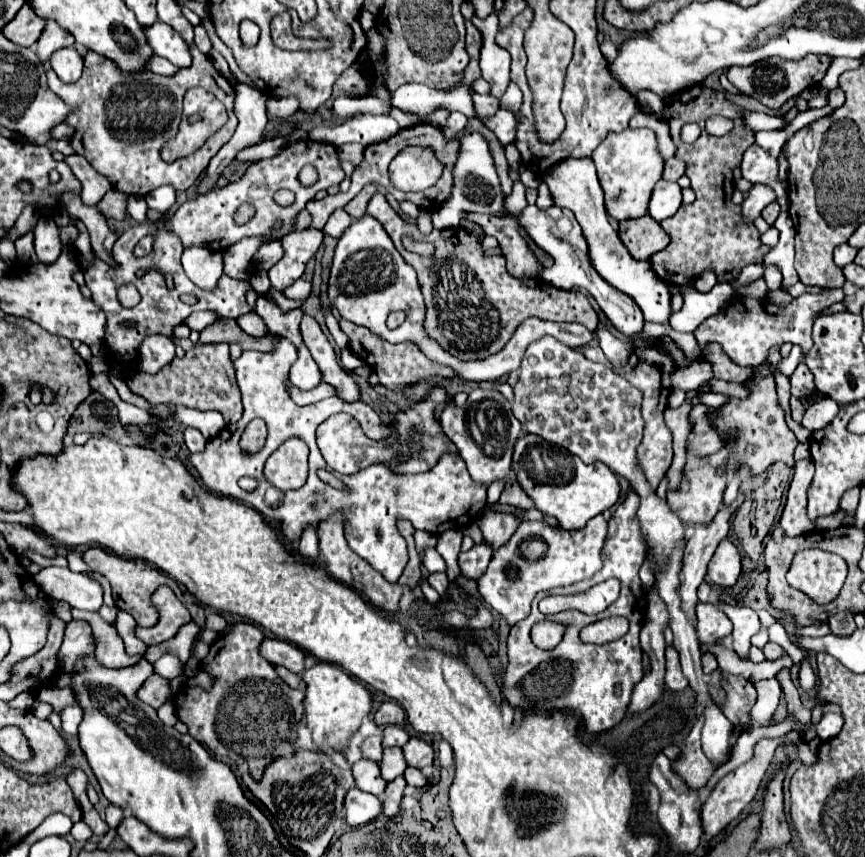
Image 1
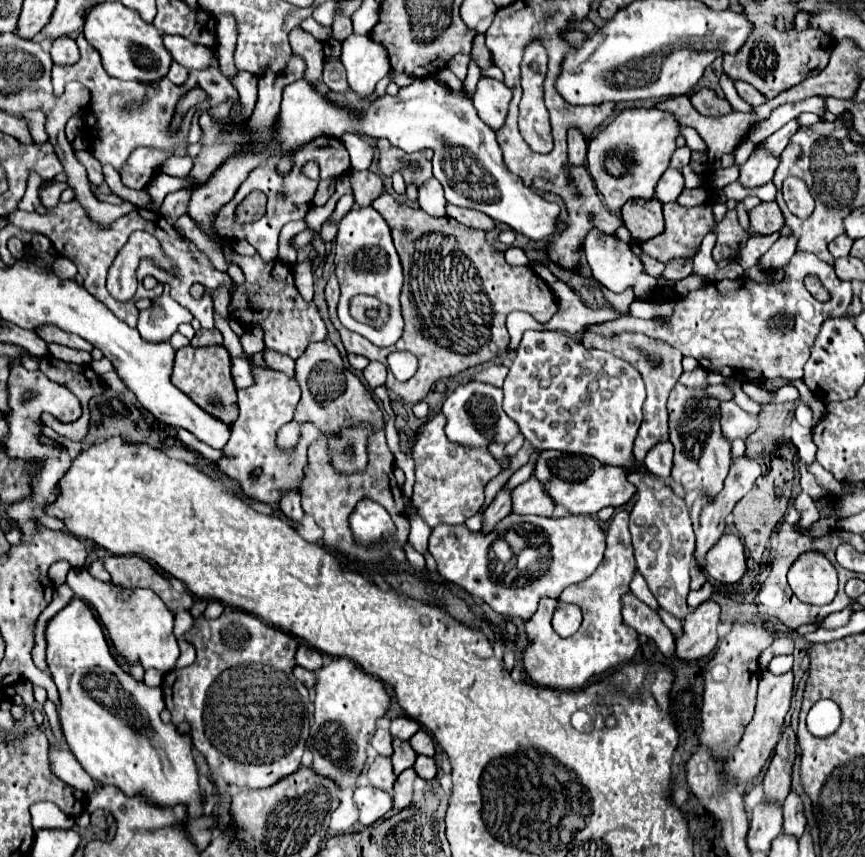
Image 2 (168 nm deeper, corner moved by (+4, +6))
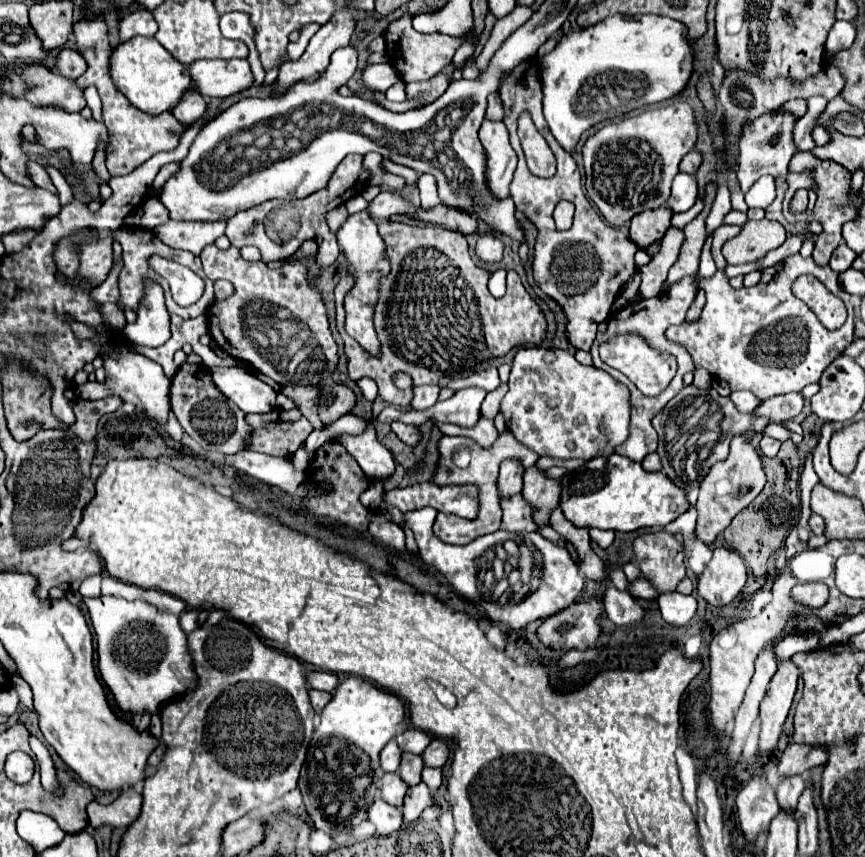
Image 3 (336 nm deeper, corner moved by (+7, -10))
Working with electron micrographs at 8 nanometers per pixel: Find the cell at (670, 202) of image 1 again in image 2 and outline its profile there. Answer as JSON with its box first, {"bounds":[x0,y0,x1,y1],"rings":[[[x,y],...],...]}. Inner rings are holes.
{"bounds":[655,168,685,204],"rings":[[[669,168],[669,170],[663,174],[663,178],[659,180],[659,184],[657,184],[655,198],[661,200],[663,204],[667,204],[667,202],[675,202],[677,196],[683,192],[683,188],[685,188],[685,180],[683,180],[681,170]]]}

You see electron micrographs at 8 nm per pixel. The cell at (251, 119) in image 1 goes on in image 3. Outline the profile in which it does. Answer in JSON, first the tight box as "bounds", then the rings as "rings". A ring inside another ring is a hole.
{"bounds":[140,198,170,228],"rings":[[[150,198],[148,202],[144,202],[142,220],[140,220],[142,228],[156,228],[168,220],[170,220],[170,216],[166,212],[166,206],[158,198]]]}

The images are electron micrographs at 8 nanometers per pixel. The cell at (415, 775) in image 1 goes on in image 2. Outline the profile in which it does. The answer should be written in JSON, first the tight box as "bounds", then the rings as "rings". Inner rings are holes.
{"bounds":[413,756,437,780],"rings":[[[417,756],[417,762],[413,766],[419,774],[419,778],[425,778],[425,780],[431,780],[435,778],[437,774],[437,766],[435,766],[435,760],[429,758],[429,756]]]}

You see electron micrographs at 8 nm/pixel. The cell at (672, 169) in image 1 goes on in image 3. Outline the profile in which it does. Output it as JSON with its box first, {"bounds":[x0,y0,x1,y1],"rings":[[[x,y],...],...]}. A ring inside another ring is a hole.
{"bounds":[680,150,702,174],"rings":[[[692,150],[692,152],[688,152],[688,154],[682,158],[682,162],[680,162],[680,172],[686,172],[686,174],[696,174],[696,170],[698,170],[700,162],[702,162],[700,154],[698,154],[696,150]]]}

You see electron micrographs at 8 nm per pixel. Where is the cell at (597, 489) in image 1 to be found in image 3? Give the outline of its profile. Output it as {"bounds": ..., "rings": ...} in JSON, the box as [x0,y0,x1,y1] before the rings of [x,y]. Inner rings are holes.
{"bounds":[560,456,686,532],"rings":[[[622,456],[606,460],[590,460],[584,466],[566,472],[560,478],[560,508],[578,528],[612,528],[632,532],[642,526],[666,526],[686,508],[686,494],[676,484],[670,484],[662,472],[644,472],[640,464]]]}

